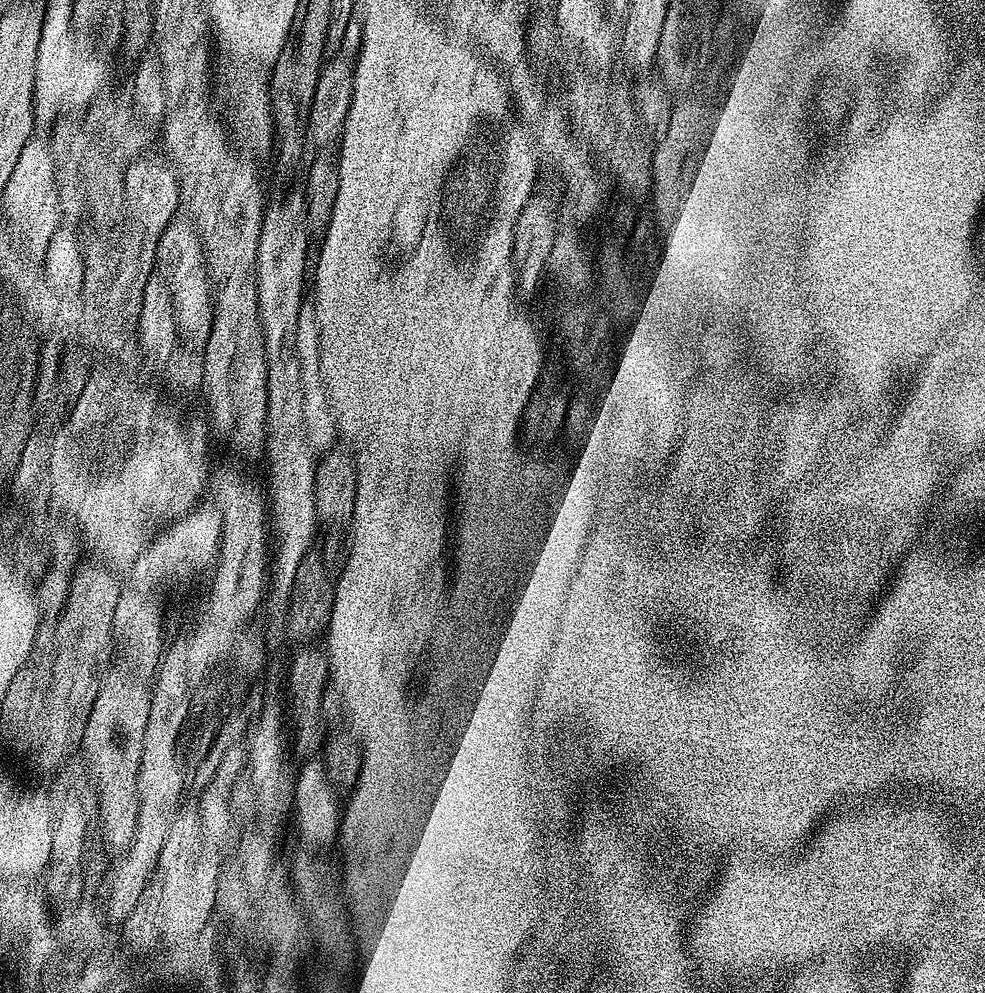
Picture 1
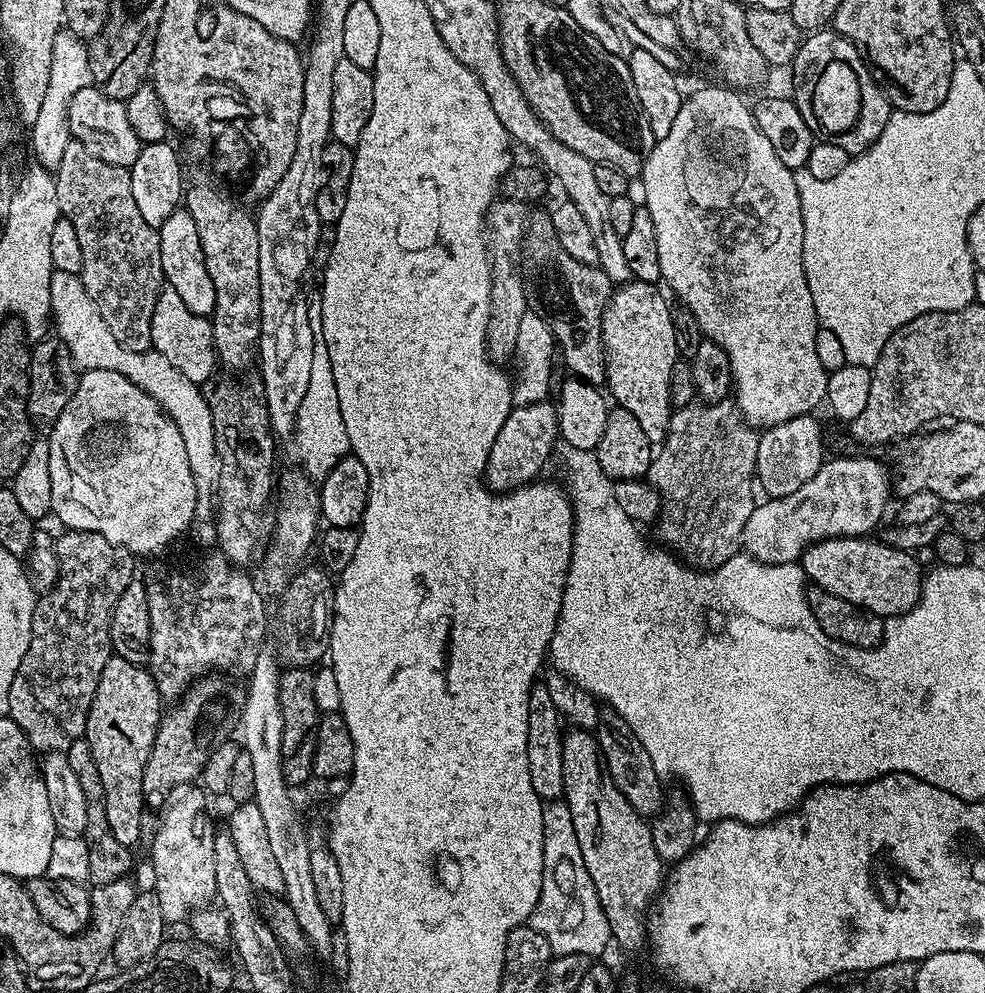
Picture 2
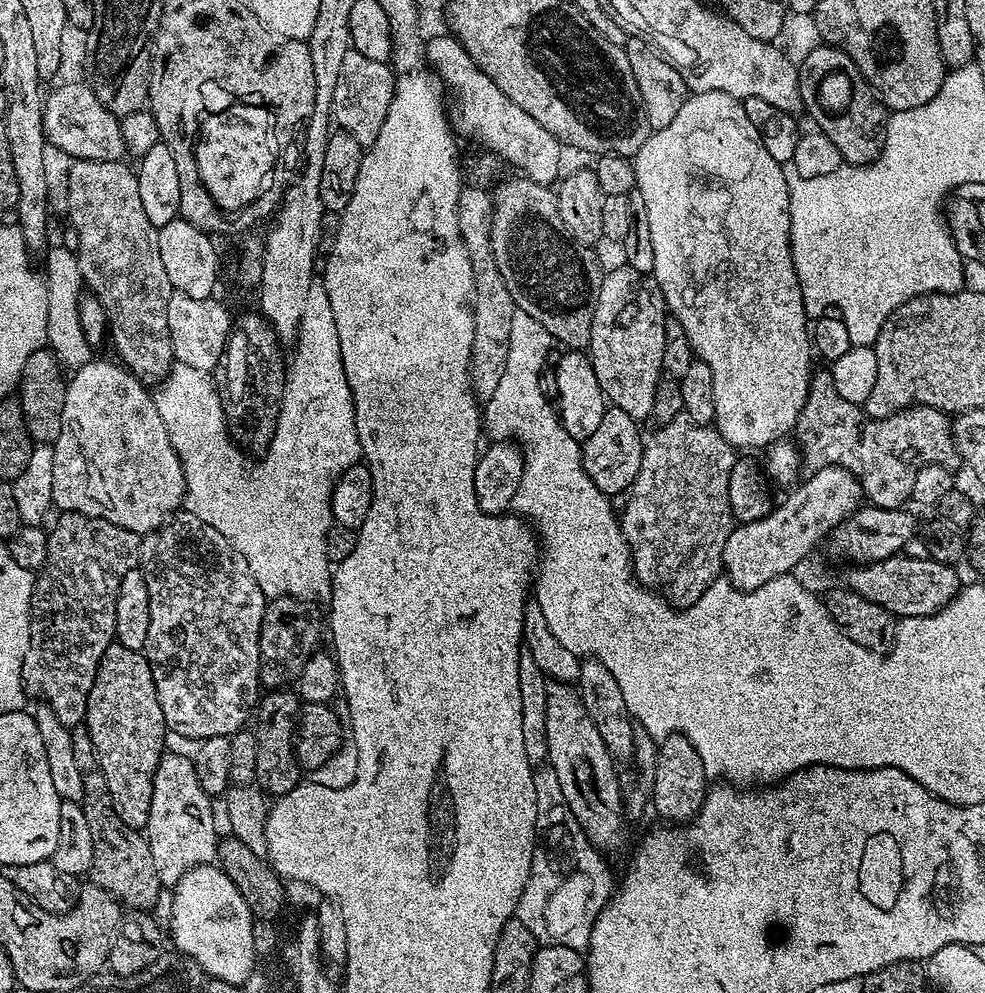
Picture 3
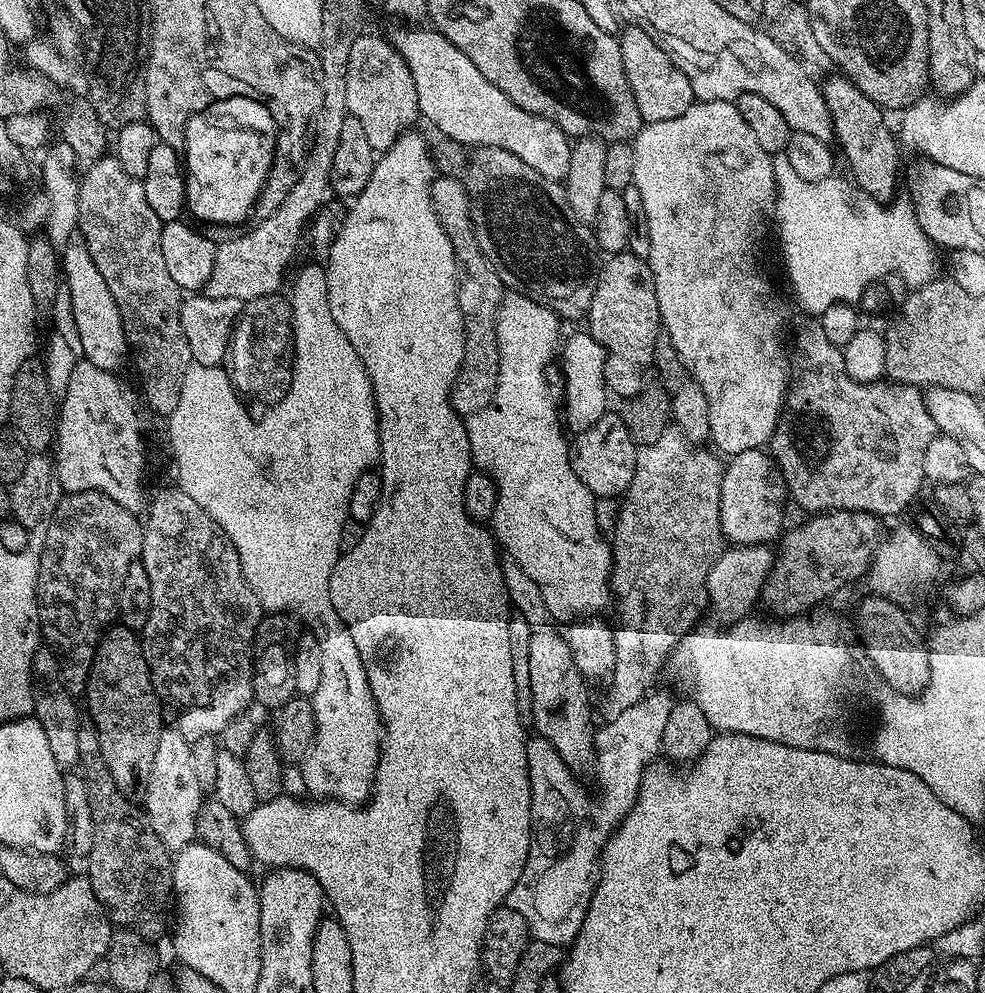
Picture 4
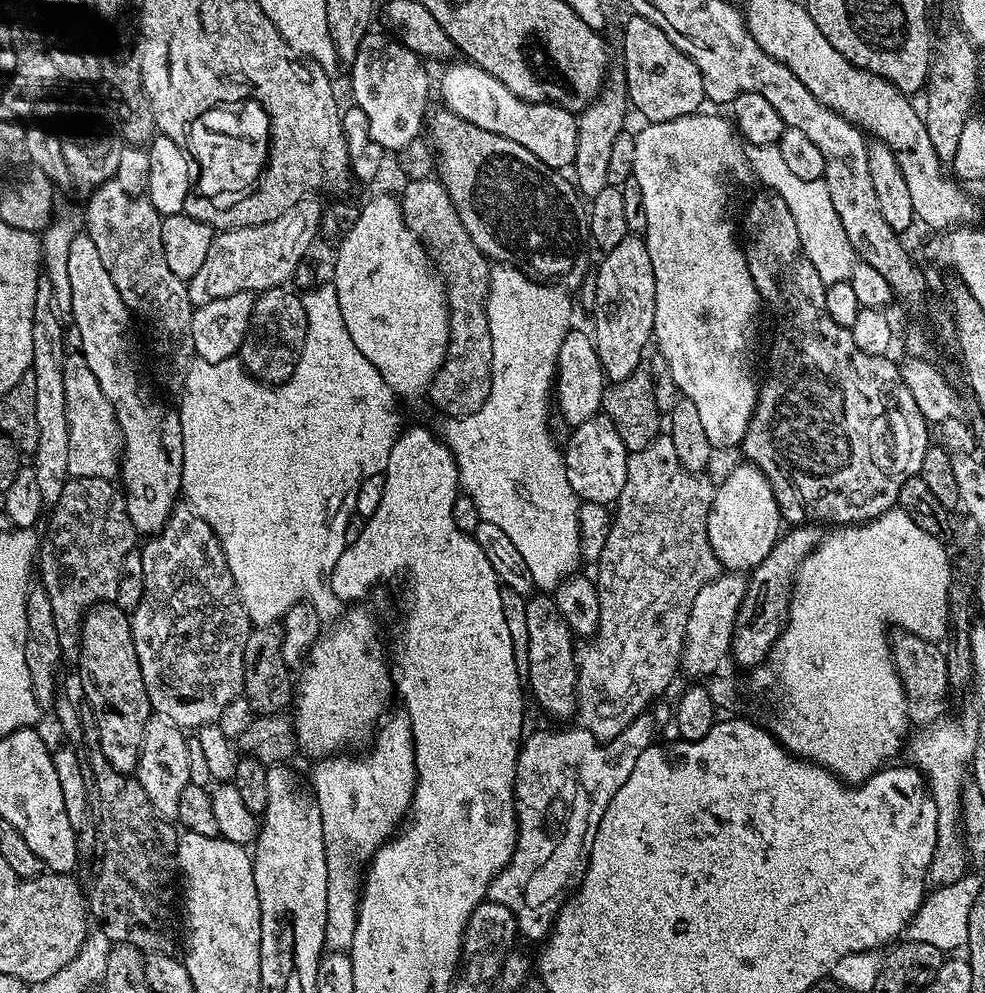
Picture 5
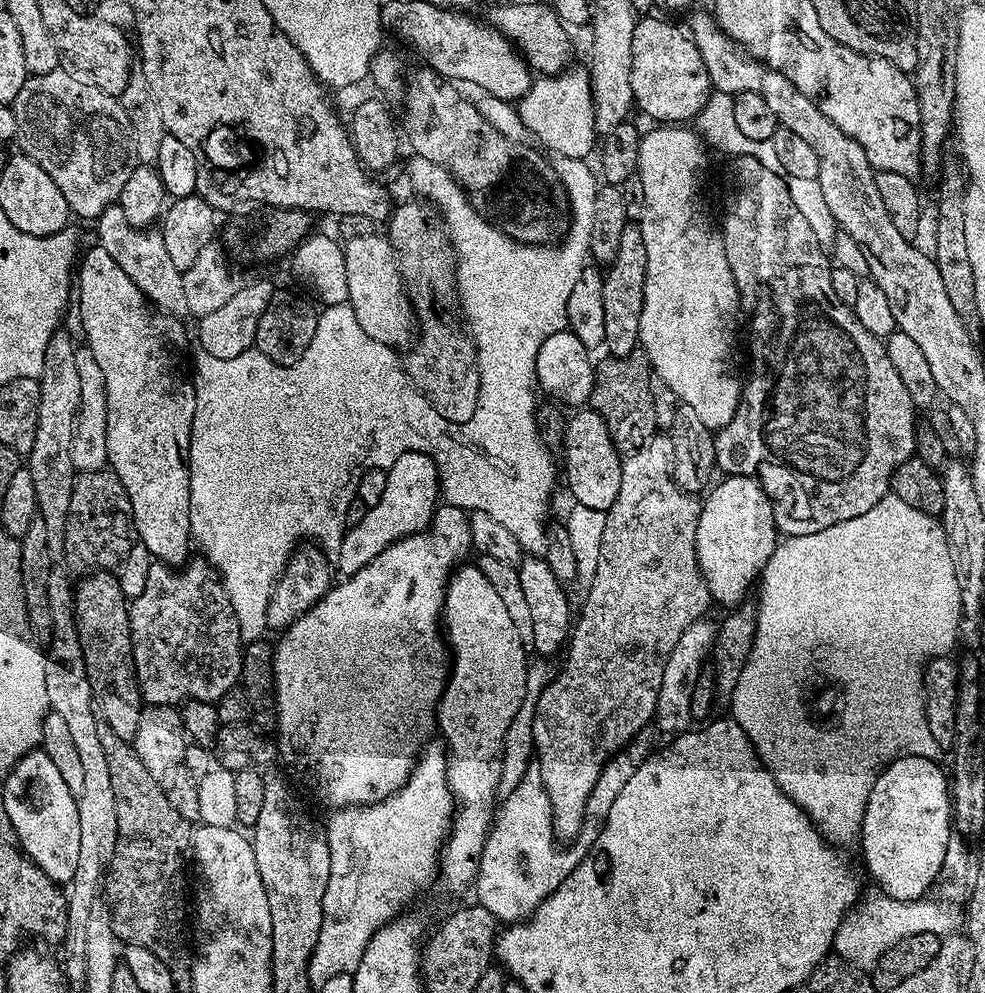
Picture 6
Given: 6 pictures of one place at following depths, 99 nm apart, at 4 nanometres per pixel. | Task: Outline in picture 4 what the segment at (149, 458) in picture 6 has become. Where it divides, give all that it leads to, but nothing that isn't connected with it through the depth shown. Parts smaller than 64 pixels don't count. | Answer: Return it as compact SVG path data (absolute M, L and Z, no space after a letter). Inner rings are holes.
M78 230L70 234L64 246L59 249L58 255L63 283L72 295L72 326L76 339L80 341L80 352L83 359L107 372L119 373L120 367L123 366L124 360L126 364L126 357L129 355L128 339L124 337L122 326L122 314L118 314L118 302L114 302L114 294L110 294L110 289L106 287L106 281L102 279L98 266L94 266L94 258L90 258L90 250L86 250L84 235Z

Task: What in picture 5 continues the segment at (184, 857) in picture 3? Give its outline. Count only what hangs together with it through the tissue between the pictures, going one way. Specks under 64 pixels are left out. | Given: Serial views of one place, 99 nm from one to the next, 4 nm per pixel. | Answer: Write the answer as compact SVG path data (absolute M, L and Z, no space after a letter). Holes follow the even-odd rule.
M153 714L146 722L146 734L142 738L140 764L136 767L135 777L142 790L146 790L146 798L154 806L159 816L175 818L178 814L178 798L182 798L182 790L186 790L190 778L189 737L185 729L180 728L170 718Z

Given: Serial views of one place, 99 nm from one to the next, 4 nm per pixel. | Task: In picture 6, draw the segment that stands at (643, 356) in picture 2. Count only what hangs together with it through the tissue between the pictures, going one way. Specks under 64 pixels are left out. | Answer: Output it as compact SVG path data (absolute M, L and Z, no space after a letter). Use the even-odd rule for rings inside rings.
M629 222L622 230L622 243L618 246L618 254L612 264L607 265L603 273L602 310L606 313L606 338L603 347L609 348L612 356L625 356L637 351L640 343L640 323L642 322L642 294L646 282L646 241L642 238L639 223Z

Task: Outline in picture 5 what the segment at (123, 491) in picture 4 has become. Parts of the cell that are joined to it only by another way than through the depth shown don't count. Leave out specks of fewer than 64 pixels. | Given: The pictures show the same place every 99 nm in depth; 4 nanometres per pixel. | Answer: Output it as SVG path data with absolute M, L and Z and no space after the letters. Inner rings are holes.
M78 350L64 357L62 384L66 386L66 422L70 430L70 455L66 461L69 477L106 478L115 481L120 475L122 441L110 398L102 394L98 378L90 371L86 358Z

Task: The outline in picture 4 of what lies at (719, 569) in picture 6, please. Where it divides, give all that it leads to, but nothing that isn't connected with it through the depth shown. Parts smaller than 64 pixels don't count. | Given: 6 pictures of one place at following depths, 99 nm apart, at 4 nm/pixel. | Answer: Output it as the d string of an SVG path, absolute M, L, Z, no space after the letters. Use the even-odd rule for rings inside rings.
M744 450L725 465L719 518L725 539L737 544L762 544L775 541L783 531L786 485L772 458L763 450Z

